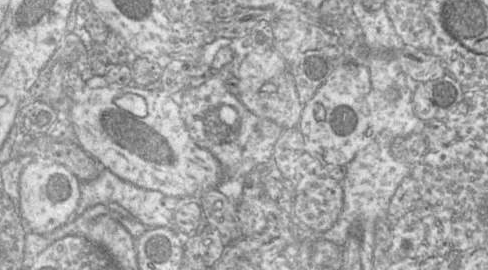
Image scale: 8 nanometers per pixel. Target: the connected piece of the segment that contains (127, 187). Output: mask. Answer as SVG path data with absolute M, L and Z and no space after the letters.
M102 168L98 177L80 183L80 200L77 209L68 219L73 221L90 207L98 204L117 203L147 228L174 228L174 212L180 198L166 196L158 191L145 190L124 181L110 170Z

